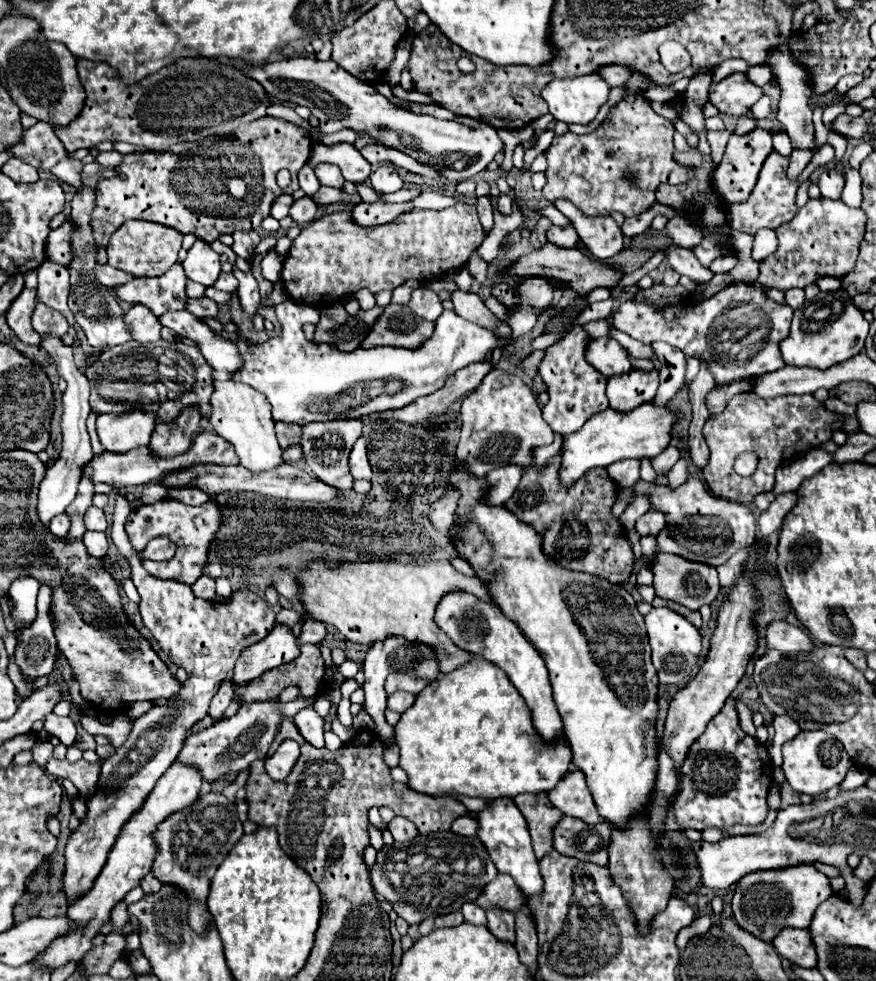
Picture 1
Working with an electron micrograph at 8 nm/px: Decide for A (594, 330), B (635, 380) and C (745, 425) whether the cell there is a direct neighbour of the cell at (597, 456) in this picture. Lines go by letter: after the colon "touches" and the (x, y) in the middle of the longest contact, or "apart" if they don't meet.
A: apart
B: touches (631, 409)
C: apart

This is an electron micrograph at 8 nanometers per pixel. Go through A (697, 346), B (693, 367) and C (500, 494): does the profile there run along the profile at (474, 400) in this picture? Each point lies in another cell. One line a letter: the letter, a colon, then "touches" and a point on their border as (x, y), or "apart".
A: apart
B: apart
C: touches (505, 465)

